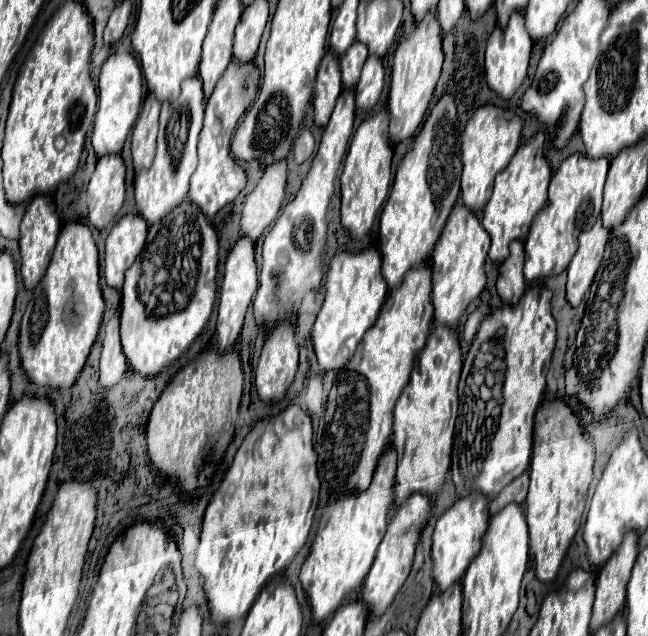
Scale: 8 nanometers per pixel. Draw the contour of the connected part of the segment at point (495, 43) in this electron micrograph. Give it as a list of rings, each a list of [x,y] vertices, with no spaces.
[[[515,12],[511,14],[509,22],[505,28],[497,26],[491,36],[487,38],[487,48],[485,48],[485,80],[493,92],[497,92],[501,98],[511,98],[521,82],[527,76],[527,66],[531,58],[531,38],[525,32],[525,20],[523,14]]]

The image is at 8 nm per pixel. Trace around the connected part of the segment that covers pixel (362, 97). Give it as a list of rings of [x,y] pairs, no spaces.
[[[369,56],[363,66],[361,80],[355,86],[355,100],[357,100],[359,110],[371,110],[377,104],[383,84],[385,84],[383,78],[385,78],[385,70],[381,64],[381,58]]]

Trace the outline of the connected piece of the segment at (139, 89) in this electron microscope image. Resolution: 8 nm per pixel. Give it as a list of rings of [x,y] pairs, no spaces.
[[[129,52],[111,54],[101,66],[101,74],[99,74],[99,106],[97,106],[95,126],[91,136],[93,150],[97,156],[121,152],[123,142],[139,116],[141,102],[143,102],[143,76],[141,76],[139,62]]]

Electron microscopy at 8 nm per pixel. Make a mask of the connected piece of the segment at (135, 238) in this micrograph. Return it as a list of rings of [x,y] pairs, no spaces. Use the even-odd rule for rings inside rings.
[[[123,216],[105,240],[105,282],[121,290],[125,270],[135,262],[145,246],[147,222],[141,216]]]

